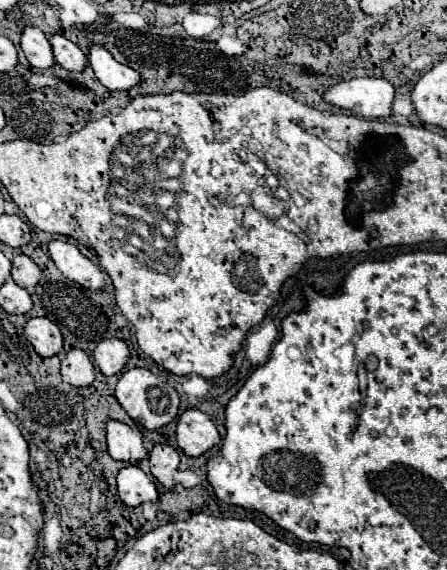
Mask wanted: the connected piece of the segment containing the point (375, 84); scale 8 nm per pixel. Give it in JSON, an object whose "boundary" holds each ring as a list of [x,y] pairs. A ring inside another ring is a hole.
{"boundary":[[[360,77],[342,81],[324,91],[322,99],[336,107],[348,109],[354,115],[366,119],[390,117],[390,107],[394,101],[394,87],[386,79]]]}

